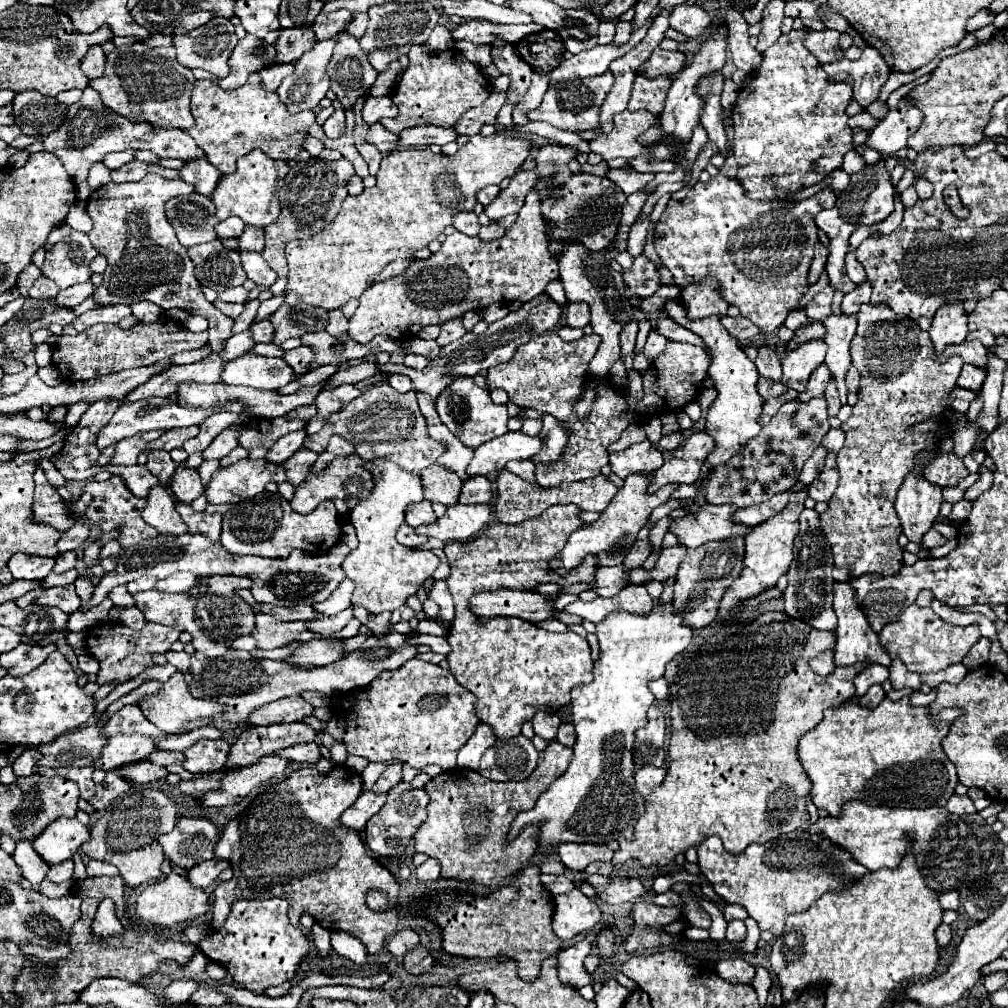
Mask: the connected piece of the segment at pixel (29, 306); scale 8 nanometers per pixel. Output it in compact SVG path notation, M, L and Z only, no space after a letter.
M27 297L21 311L3 327L7 329L7 337L3 337L3 343L13 349L13 359L23 359L35 343L31 339L31 329L49 327L55 321L73 321L77 315L71 307L59 307L55 303L49 303L47 299L33 299Z

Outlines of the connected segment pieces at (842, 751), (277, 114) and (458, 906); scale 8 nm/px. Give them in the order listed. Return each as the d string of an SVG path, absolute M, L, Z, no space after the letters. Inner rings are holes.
M885 697L875 709L861 707L847 701L841 707L827 709L823 721L799 741L799 761L811 777L813 801L829 815L839 815L845 801L859 799L867 805L885 807L945 807L947 799L955 793L957 773L955 765L943 753L941 741L947 737L951 723L963 715L963 709L943 709L937 715L929 713L927 705L915 707L909 697L891 701Z
M249 79L243 87L231 91L225 91L211 81L199 81L191 93L191 115L195 117L195 125L185 131L193 137L197 147L203 149L209 163L223 175L235 173L235 161L251 149L261 149L273 159L295 159L303 149L303 141L309 137L309 125L315 121L311 111L297 115L287 113L279 95L259 85L259 79Z
M531 863L523 867L511 883L493 891L487 897L473 895L469 891L437 889L419 899L423 901L419 903L419 907L423 907L423 915L433 919L433 923L441 929L443 949L449 955L471 959L510 957L518 962L519 977L533 982L541 973L543 959L553 957L563 949L563 941L555 935L551 927L555 907L553 895L543 887L539 877L539 867ZM499 941L503 941L503 949L499 949Z

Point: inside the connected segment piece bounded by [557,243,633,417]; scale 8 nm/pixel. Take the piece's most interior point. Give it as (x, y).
(586, 276)

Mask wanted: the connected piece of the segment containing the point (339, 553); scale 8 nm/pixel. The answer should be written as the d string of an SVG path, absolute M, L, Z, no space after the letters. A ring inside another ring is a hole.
M157 535L155 539L145 539L133 547L129 547L117 561L117 567L111 573L105 573L99 585L95 587L93 599L81 609L89 609L93 605L99 605L113 587L127 585L129 581L135 581L139 577L167 577L177 571L193 571L197 577L209 577L209 575L235 575L235 577L249 577L253 581L251 591L255 601L259 603L271 603L271 605L313 605L319 601L325 601L337 585L345 579L345 573L341 569L343 559L349 555L351 549L347 545L337 543L331 553L327 555L309 555L301 549L295 549L287 561L271 561L265 557L253 557L253 555L231 555L219 541L213 541L205 535Z

